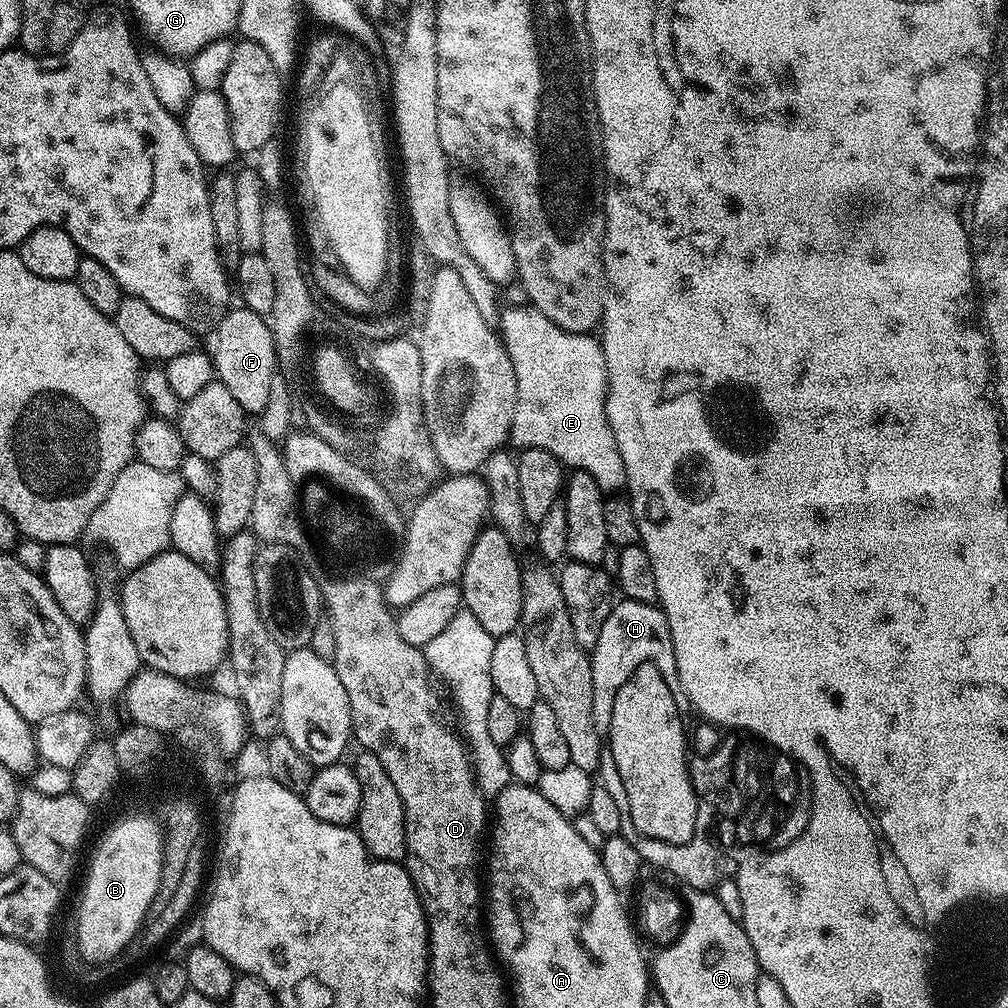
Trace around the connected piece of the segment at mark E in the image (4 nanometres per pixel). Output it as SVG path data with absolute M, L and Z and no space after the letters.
M531 306L523 307L524 308L501 307L498 323L498 335L500 339L503 340L506 354L514 366L514 378L516 379L516 405L514 406L514 418L512 419L512 430L510 433L511 443L516 443L518 446L517 449L520 450L525 448L546 450L550 454L554 454L554 458L558 458L565 469L590 474L590 478L594 478L594 482L598 482L598 486L604 493L623 493L628 487L626 466L622 466L622 454L618 454L618 442L614 442L614 430L610 430L610 422L608 421L606 406L604 405L604 393L608 387L608 371L604 365L603 347L598 343L597 337L595 340L595 335L567 332L558 326L554 326L554 322L550 322L550 318L546 318L546 314L542 314L537 308Z

